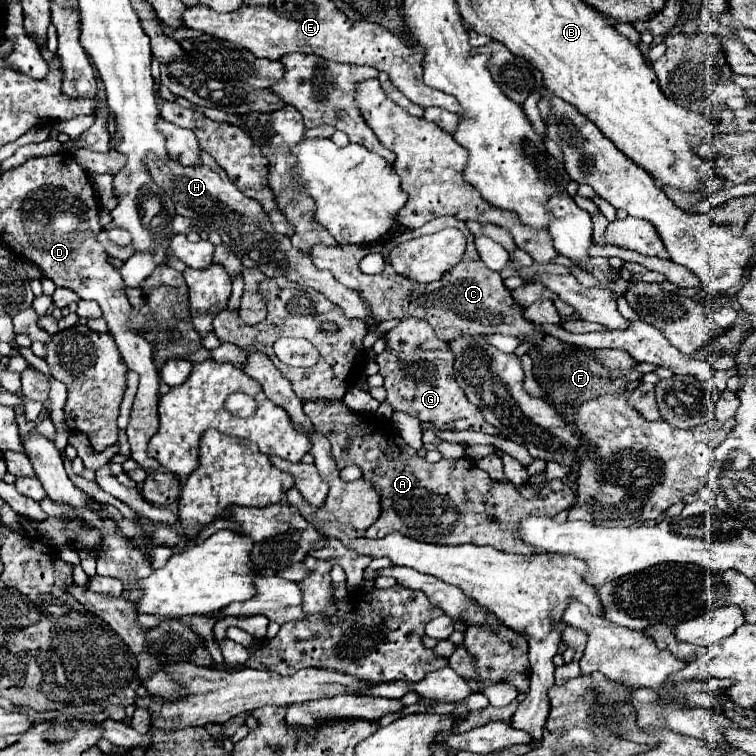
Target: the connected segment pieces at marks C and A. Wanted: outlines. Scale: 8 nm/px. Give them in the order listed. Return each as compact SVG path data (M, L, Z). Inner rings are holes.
M466 236L466 252L462 262L448 272L446 278L434 282L434 284L418 284L410 278L398 276L388 262L388 242L384 248L354 248L354 246L314 246L312 250L312 262L316 268L326 268L330 270L344 286L358 290L362 298L368 302L374 320L384 322L392 318L420 318L426 320L434 330L436 336L444 342L456 340L460 336L478 336L478 334L508 334L518 338L520 342L530 342L542 356L554 356L568 352L576 346L570 346L546 332L542 332L540 326L532 324L530 320L524 318L524 312L514 312L514 298L510 290L504 290L504 282L498 272L490 270L478 256L474 248L474 236ZM370 252L382 252L386 260L384 274L368 276L360 272L358 262L370 254Z
M342 400L328 402L328 404L322 404L322 402L306 402L306 404L304 404L304 414L314 422L316 430L320 430L320 432L330 440L330 444L332 444L332 454L334 454L334 460L336 460L338 468L340 468L340 466L350 466L350 464L358 466L358 468L362 470L364 478L370 480L370 482L374 482L376 490L380 490L380 498L382 498L382 514L380 514L380 518L376 520L376 524L372 524L372 526L366 530L366 536L368 536L368 538L384 538L386 534L400 532L400 534L404 534L404 536L408 536L408 538L424 538L426 544L450 544L450 546L458 546L458 544L476 544L476 546L494 546L496 550L506 550L506 552L536 554L536 552L540 552L540 550L536 550L534 546L528 546L526 542L522 542L520 536L518 536L518 532L514 532L514 528L518 528L518 524L520 524L528 514L536 514L536 516L556 516L556 514L562 512L562 510L570 510L570 508L574 506L574 502L576 502L574 492L572 492L570 486L566 486L562 480L552 480L552 482L548 482L548 484L538 492L538 496L536 496L534 500L524 500L514 484L498 484L498 482L494 482L494 480L492 480L484 470L480 470L480 468L476 466L476 462L470 460L470 458L440 460L440 462L428 464L422 456L416 454L414 448L410 448L410 446L402 440L402 436L398 436L398 434L392 430L392 426L390 426L388 422L386 422L386 432L384 432L384 420L380 420L380 418L376 418L376 416L372 416L372 414L352 414L348 408L344 408L344 402L342 402Z

